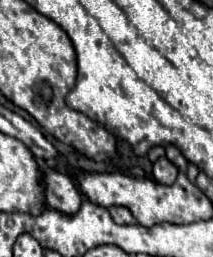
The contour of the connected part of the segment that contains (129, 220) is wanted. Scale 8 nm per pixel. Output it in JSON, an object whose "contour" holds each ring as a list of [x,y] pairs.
{"contour":[[[111,206],[111,208],[109,208],[109,214],[111,214],[111,218],[113,218],[117,224],[135,224],[133,214],[131,214],[125,206]]]}

